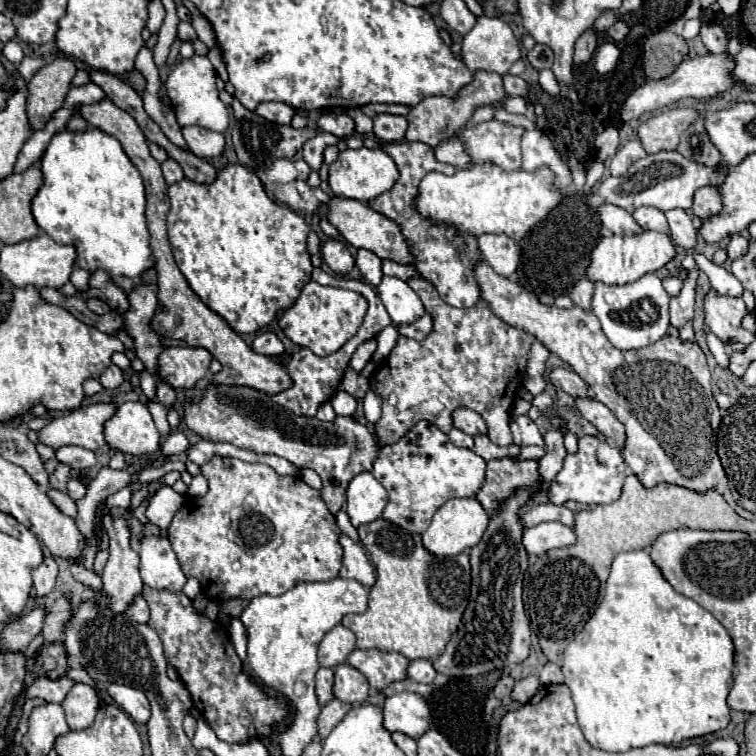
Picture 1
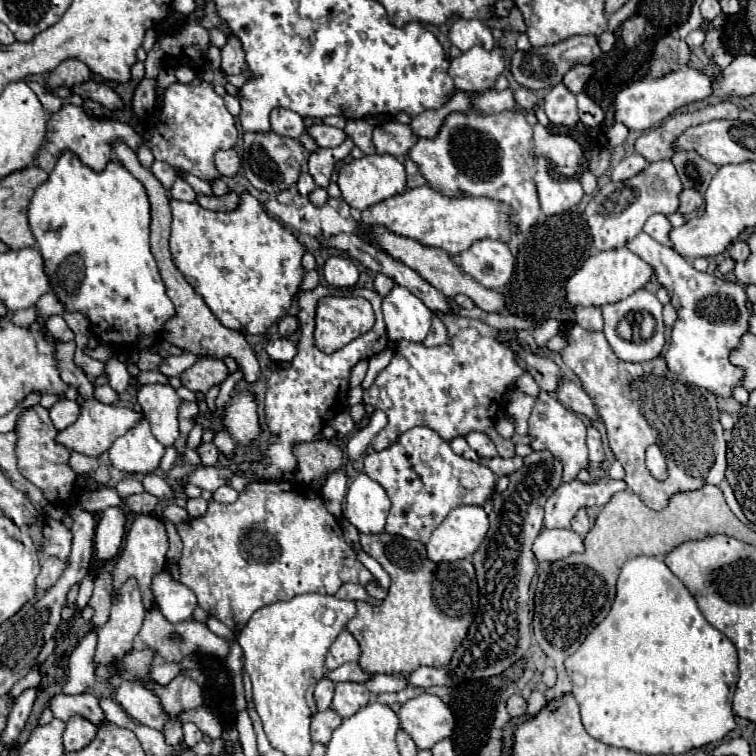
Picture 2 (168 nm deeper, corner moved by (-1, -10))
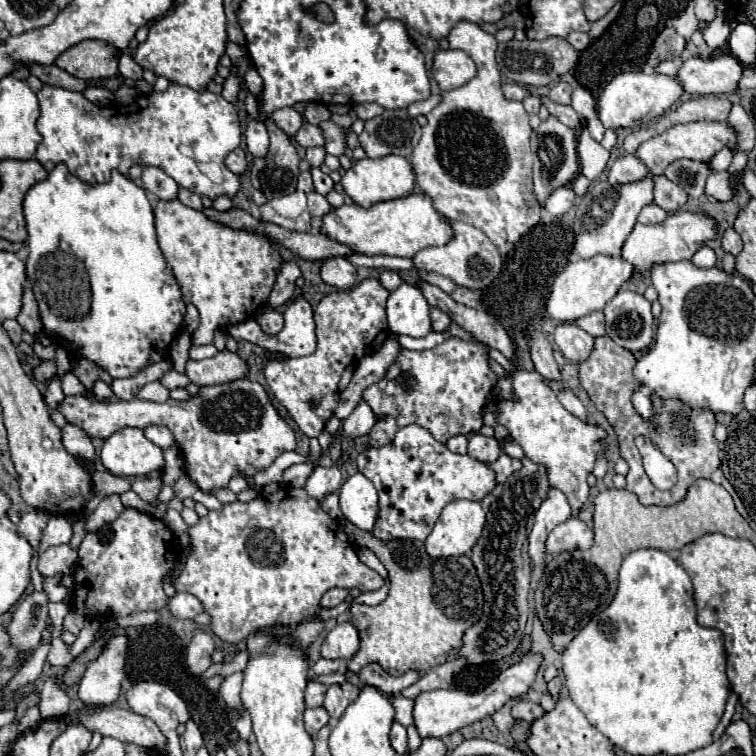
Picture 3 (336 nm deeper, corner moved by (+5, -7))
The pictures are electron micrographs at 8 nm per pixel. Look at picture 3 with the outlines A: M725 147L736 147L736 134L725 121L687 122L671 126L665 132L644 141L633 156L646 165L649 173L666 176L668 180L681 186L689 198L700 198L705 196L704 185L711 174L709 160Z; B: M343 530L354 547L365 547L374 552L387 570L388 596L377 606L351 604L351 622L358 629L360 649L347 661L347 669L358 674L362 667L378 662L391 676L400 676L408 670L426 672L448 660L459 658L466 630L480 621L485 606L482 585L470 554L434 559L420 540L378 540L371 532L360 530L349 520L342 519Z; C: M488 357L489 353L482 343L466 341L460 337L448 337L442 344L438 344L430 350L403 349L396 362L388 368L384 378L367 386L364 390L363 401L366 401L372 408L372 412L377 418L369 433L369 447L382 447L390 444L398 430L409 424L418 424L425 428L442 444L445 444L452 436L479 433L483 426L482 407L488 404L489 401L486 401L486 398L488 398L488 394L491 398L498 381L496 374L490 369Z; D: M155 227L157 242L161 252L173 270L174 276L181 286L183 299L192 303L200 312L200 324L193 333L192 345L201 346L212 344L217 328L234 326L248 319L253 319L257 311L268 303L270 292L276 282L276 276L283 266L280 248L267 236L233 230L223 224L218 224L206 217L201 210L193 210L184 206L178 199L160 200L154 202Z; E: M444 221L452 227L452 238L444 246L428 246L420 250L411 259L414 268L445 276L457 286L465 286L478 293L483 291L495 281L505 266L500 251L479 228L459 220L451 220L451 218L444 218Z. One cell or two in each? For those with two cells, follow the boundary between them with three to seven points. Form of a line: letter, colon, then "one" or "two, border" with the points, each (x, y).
A: two, border (708, 163), (696, 159), (676, 159), (663, 171), (663, 175)
B: one
C: one
D: one
E: one

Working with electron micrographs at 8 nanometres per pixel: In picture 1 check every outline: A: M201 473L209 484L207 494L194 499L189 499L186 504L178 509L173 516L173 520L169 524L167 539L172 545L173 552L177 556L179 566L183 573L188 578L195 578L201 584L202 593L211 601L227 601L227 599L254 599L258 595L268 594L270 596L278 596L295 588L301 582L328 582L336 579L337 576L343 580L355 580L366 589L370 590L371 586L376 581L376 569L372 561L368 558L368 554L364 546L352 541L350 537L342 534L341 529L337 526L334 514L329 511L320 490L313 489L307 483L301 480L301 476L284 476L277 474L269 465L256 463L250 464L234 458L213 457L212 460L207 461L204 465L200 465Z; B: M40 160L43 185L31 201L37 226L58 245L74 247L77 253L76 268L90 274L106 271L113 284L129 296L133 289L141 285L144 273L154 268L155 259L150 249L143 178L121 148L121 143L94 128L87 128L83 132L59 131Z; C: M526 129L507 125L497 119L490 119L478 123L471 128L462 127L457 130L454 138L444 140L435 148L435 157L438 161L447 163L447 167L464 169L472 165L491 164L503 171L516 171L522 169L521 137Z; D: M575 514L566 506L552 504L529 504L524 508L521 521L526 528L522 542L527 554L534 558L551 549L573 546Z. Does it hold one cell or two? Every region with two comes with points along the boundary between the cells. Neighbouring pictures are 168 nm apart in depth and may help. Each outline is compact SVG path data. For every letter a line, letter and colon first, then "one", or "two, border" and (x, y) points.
A: two, border (342, 534), (338, 538), (343, 549), (342, 563), (338, 570), (338, 575)
B: one
C: two, border (454, 138), (456, 137), (460, 141), (464, 152), (474, 163)
D: two, border (526, 528), (539, 522), (550, 520), (560, 521), (573, 528)

